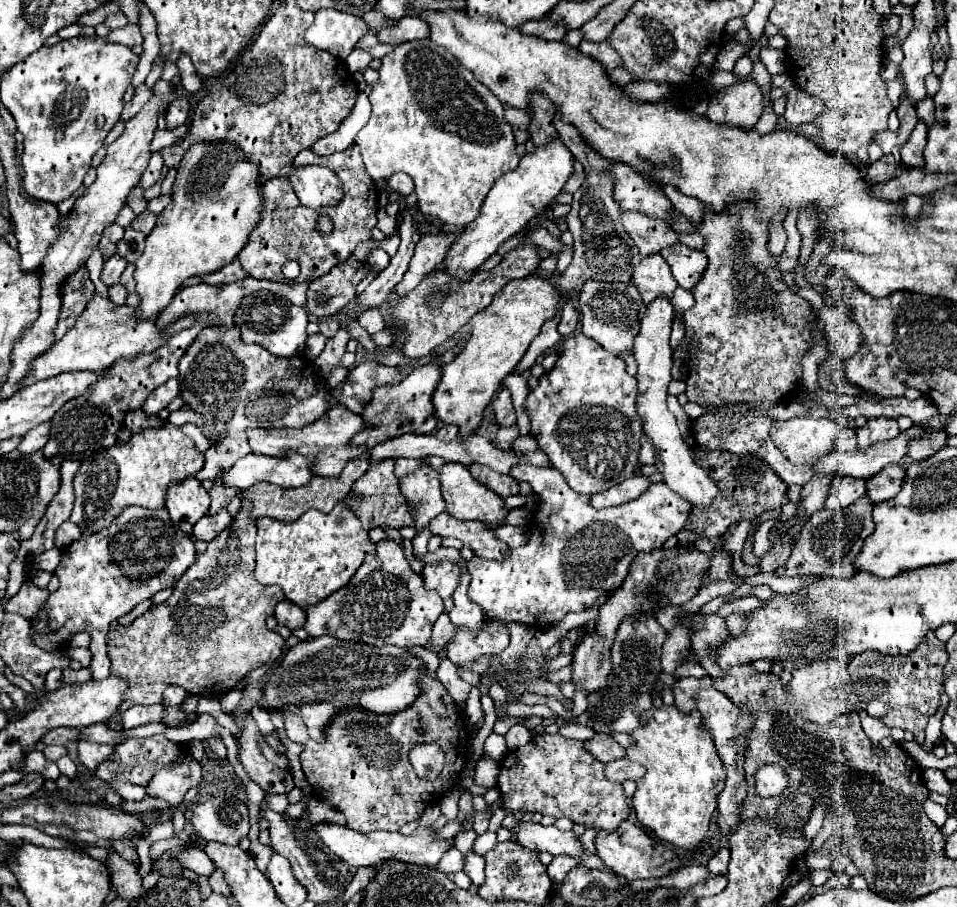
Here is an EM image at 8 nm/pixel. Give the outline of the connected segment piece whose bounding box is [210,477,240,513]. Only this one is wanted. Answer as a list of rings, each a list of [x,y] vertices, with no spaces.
[[[216,477],[214,487],[212,487],[212,491],[210,491],[210,499],[212,499],[210,513],[216,513],[216,511],[220,511],[222,507],[228,507],[228,503],[232,501],[232,497],[234,497],[236,493],[240,493],[240,489],[224,489],[224,487],[220,485],[220,477]]]

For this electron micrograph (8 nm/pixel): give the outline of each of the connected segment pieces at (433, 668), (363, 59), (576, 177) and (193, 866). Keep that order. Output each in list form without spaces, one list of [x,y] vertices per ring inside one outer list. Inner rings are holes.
[[[412,646],[409,647],[408,652],[422,660],[428,672],[436,673],[439,668],[440,660],[437,654],[422,647]]]
[[[354,49],[354,51],[348,55],[346,65],[348,65],[350,73],[356,73],[356,71],[364,71],[364,69],[370,65],[372,59],[374,59],[374,57],[372,57],[370,53],[364,53],[362,49]]]
[[[574,161],[574,173],[572,173],[572,177],[568,179],[568,183],[564,185],[564,191],[574,193],[574,191],[584,183],[584,179],[586,179],[586,171],[584,171],[582,163],[580,163],[580,161]]]
[[[190,847],[178,856],[178,862],[182,867],[187,868],[197,875],[209,877],[216,867],[204,851]]]

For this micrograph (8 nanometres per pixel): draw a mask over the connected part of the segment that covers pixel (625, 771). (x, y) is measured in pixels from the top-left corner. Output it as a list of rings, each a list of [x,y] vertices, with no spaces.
[[[622,757],[622,759],[616,759],[616,761],[606,763],[606,777],[608,777],[610,781],[620,781],[620,783],[626,781],[626,779],[638,781],[644,773],[646,773],[644,765],[634,763],[634,761],[630,761],[628,757]]]

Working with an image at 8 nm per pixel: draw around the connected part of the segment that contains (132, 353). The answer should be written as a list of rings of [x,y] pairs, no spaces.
[[[96,293],[80,315],[80,321],[76,321],[76,325],[60,341],[56,341],[52,349],[40,353],[30,361],[32,375],[26,375],[18,383],[18,389],[66,371],[102,371],[116,359],[132,359],[140,353],[156,349],[164,333],[154,327],[154,321],[132,321],[132,313],[134,307],[116,307],[110,299]]]

